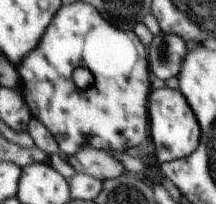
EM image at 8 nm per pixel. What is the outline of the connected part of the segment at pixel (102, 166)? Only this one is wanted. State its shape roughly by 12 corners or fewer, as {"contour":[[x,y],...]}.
{"contour":[[83,147],[67,160],[102,181],[127,173],[115,156]]}

